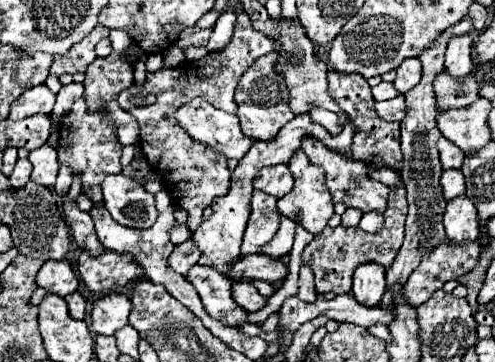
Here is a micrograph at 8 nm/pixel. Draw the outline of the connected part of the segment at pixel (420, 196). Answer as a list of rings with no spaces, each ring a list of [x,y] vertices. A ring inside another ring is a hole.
[[[463,17],[463,21],[459,21],[457,25],[451,25],[449,29],[445,29],[445,33],[441,33],[441,37],[437,37],[437,41],[433,43],[433,47],[425,49],[425,53],[421,53],[419,61],[423,65],[423,77],[419,81],[419,85],[415,85],[409,93],[405,93],[405,101],[407,101],[407,115],[401,121],[401,151],[403,151],[403,183],[407,189],[407,201],[409,201],[409,215],[407,215],[407,225],[405,225],[405,241],[395,257],[395,261],[391,263],[391,267],[385,273],[385,281],[387,281],[387,291],[379,303],[381,309],[395,309],[393,297],[395,297],[395,287],[403,287],[409,273],[413,273],[413,269],[417,269],[417,265],[421,263],[421,257],[425,257],[425,253],[431,253],[435,249],[435,245],[441,243],[441,239],[445,239],[445,229],[441,223],[441,215],[445,209],[445,197],[443,197],[443,189],[441,189],[441,163],[439,163],[439,151],[437,151],[437,141],[441,137],[439,129],[437,129],[437,105],[435,105],[435,91],[433,91],[433,81],[439,73],[443,73],[443,57],[445,57],[445,49],[451,37],[457,35],[473,35],[473,23],[469,17]]]

